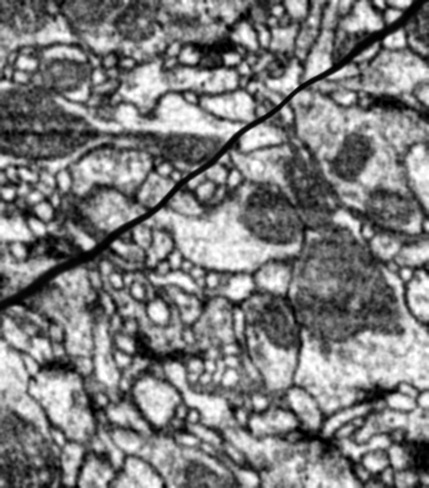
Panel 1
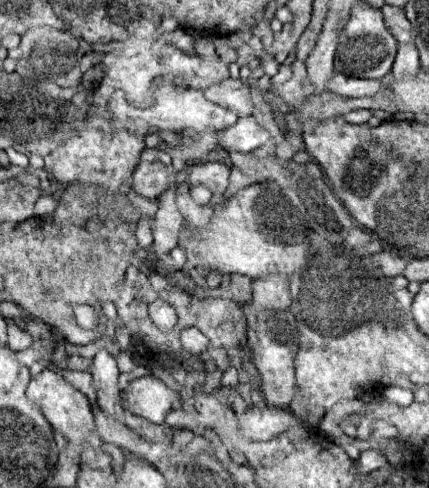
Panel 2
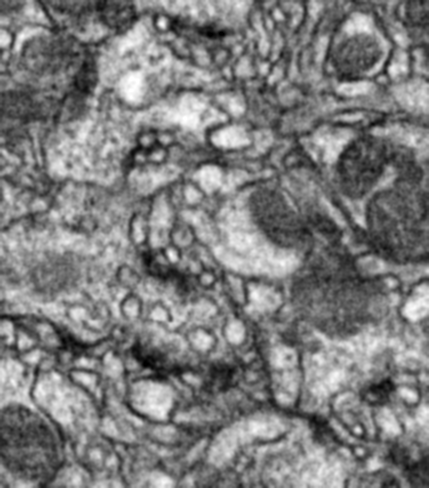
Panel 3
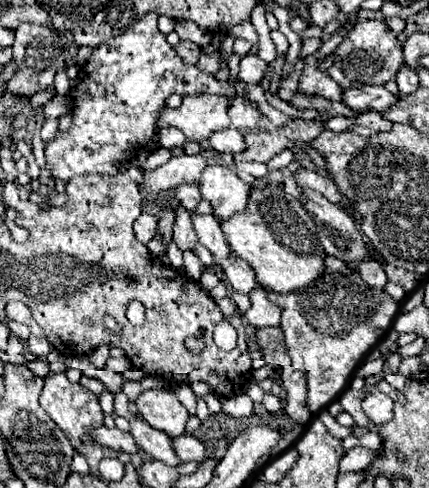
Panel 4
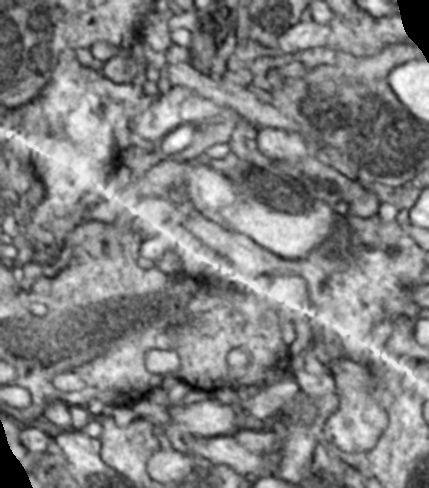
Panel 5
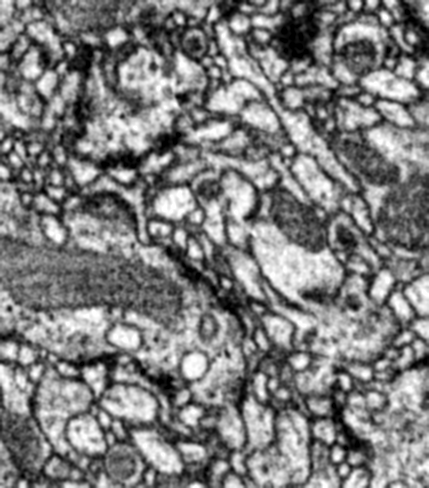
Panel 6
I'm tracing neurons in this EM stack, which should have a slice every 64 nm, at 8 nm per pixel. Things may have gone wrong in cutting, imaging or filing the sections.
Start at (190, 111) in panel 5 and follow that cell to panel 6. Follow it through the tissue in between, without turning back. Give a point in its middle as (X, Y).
(257, 116)

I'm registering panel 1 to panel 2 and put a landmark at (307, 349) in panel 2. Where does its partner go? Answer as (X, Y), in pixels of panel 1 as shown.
(307, 350)

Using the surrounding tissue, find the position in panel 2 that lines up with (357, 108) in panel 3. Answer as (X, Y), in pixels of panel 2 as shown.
(364, 108)

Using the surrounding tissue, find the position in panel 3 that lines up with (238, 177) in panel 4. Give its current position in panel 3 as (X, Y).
(234, 173)

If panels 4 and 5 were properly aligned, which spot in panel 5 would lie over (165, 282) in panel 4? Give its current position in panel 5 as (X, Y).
(190, 297)

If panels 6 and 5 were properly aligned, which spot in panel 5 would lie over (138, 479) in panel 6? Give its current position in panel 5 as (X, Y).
(233, 487)

